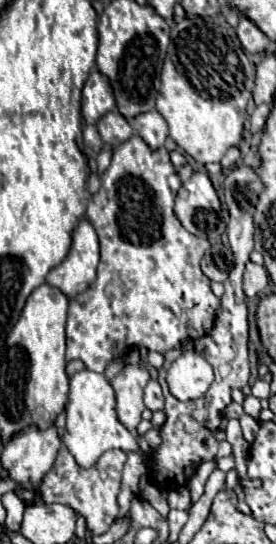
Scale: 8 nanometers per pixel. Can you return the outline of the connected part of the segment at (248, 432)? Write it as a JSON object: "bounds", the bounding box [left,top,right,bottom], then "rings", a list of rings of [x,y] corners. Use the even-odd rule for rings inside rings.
{"bounds":[239,413,259,443],"rings":[[[243,413],[239,421],[241,421],[241,429],[243,429],[245,441],[251,443],[251,439],[255,439],[255,435],[257,435],[257,431],[259,431],[259,421],[255,421],[255,419],[253,419],[251,415],[247,415],[247,413]]]}

